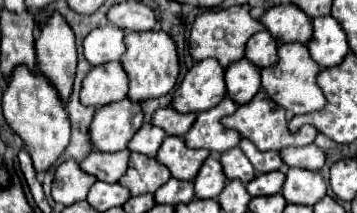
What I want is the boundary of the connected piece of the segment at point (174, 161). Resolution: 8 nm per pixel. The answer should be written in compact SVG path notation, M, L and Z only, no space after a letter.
M168 136L160 150L158 150L158 160L168 166L174 178L178 180L194 180L198 174L200 166L204 160L210 156L210 150L192 150L184 144L184 138L178 136Z

